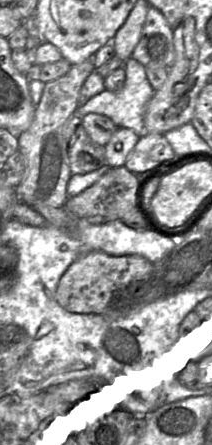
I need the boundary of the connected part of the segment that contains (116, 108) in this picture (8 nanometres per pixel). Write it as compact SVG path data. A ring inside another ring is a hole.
M130 57L124 62L123 67L126 71L126 79L123 87L118 91L103 90L85 104L80 105L76 110L76 114L82 118L88 113L102 114L109 117L118 127L132 129L139 136L150 134L146 133L145 130L144 115L147 104L155 90L147 78L146 69L142 63Z

